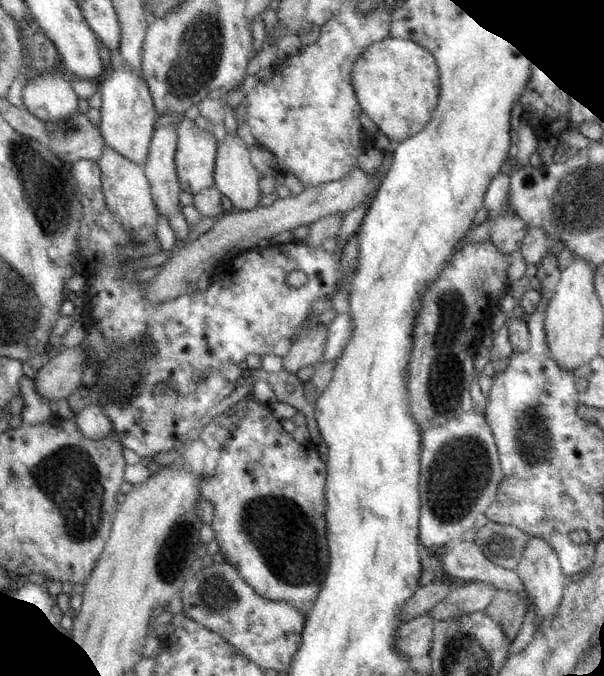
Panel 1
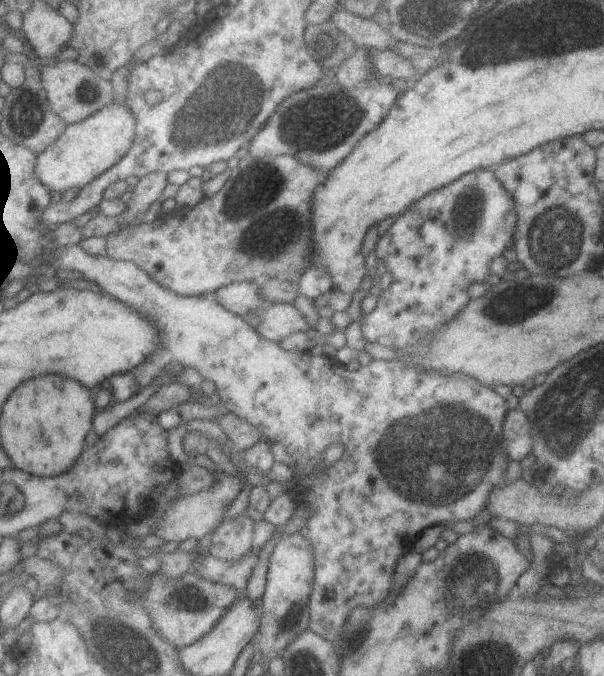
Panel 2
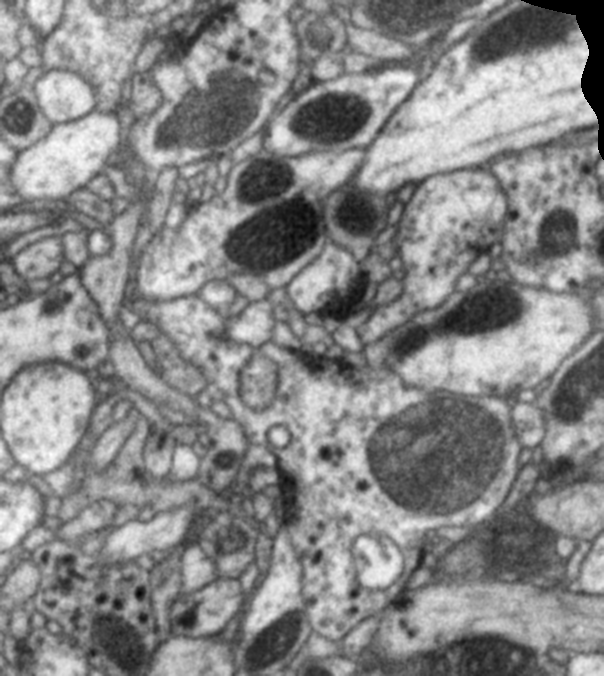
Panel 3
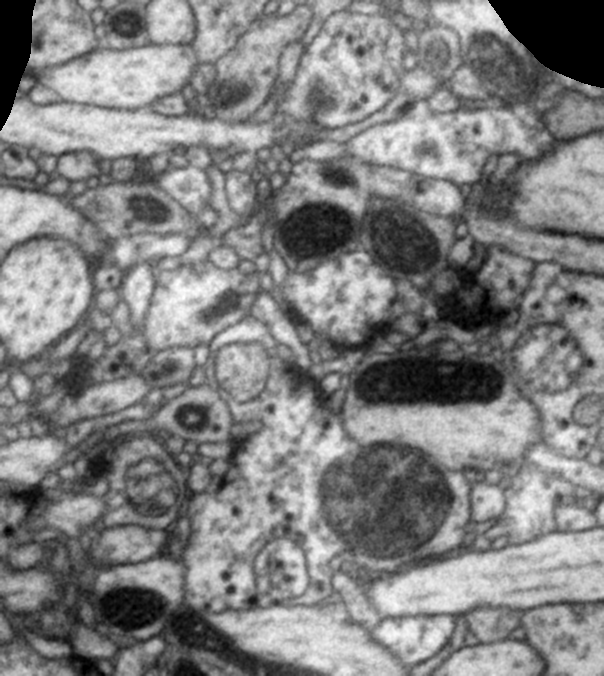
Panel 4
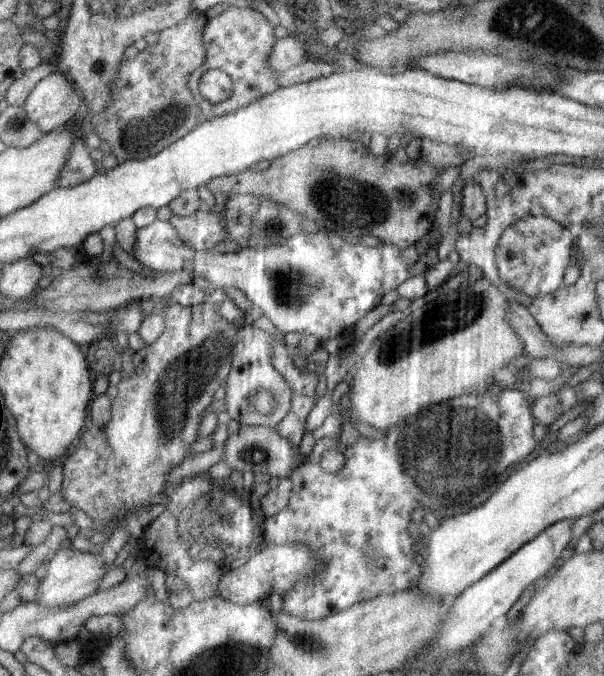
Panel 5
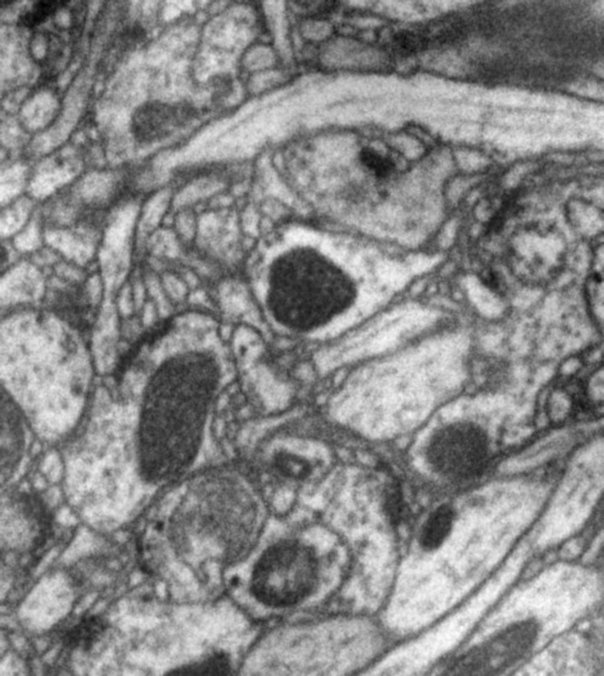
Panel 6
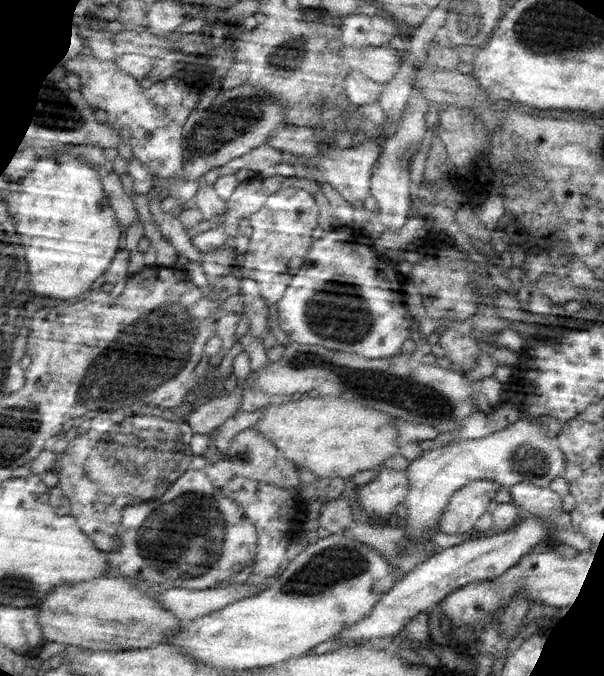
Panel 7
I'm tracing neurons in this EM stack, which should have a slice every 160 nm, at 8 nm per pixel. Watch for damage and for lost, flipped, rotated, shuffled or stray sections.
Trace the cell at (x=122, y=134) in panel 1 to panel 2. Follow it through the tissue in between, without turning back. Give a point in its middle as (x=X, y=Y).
(x=212, y=657)

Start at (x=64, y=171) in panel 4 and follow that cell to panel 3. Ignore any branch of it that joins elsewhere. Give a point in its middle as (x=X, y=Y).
(x=39, y=261)

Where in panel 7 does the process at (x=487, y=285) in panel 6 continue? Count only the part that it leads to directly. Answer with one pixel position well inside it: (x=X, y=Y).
(x=461, y=351)

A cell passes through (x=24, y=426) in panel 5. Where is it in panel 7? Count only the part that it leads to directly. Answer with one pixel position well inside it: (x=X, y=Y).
(x=70, y=236)

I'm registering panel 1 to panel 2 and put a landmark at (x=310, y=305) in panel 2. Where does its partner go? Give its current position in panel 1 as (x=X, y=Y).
(x=322, y=365)

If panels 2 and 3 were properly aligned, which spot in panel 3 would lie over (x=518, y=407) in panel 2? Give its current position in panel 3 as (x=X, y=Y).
(x=518, y=407)

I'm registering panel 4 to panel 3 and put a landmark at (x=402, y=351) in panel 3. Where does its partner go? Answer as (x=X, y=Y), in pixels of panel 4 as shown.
(x=388, y=390)

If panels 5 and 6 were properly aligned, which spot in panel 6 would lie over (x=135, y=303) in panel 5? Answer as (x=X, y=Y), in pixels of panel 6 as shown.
(x=135, y=303)

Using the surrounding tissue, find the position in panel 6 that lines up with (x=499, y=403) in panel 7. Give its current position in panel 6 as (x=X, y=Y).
(x=506, y=300)

